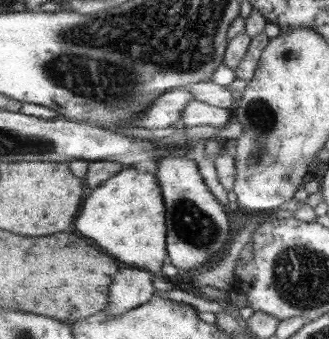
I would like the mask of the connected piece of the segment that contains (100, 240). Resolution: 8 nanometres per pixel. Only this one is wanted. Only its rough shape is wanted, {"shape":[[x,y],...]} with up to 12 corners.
{"shape":[[126,166],[92,190],[82,236],[164,278],[168,216],[156,173]]}

